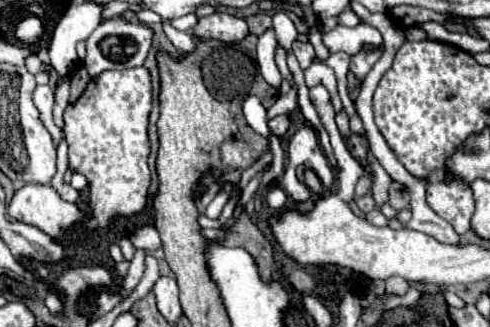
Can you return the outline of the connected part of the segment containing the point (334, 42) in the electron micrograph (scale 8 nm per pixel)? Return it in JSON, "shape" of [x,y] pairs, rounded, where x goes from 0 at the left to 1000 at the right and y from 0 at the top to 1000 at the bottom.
{"shape":[[[735,70],[727,83],[690,76],[686,89],[661,101],[657,125],[673,150],[673,162],[702,156],[710,168],[727,168],[747,138],[780,138],[784,131],[780,101],[751,70]]]}

